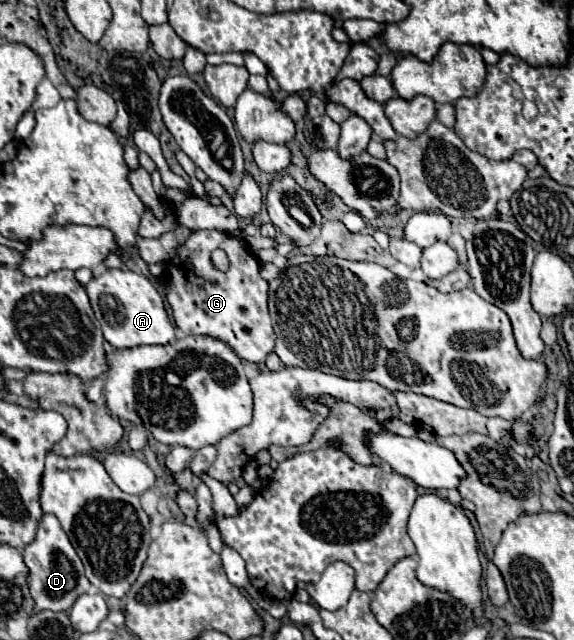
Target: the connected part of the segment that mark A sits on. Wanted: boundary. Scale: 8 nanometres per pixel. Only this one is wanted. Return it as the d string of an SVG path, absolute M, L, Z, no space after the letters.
M107 269L99 277L93 277L85 289L95 317L101 323L103 335L115 349L137 345L167 345L175 339L175 329L165 313L163 297L147 277L129 269Z

